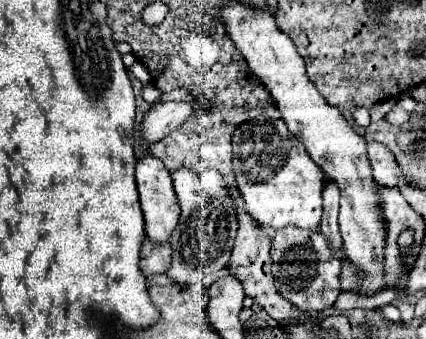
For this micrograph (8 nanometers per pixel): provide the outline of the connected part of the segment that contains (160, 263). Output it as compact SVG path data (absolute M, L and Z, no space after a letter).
M146 237L144 247L142 247L142 257L140 257L140 269L142 269L144 277L152 279L154 275L166 275L170 263L172 263L170 245L154 245Z

